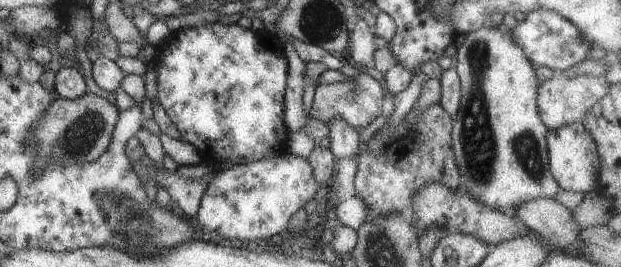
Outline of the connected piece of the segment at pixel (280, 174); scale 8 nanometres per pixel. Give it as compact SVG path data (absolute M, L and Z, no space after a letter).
M279 153L217 171L195 217L200 228L216 232L226 241L241 240L251 242L253 247L262 246L264 240L286 229L292 215L314 199L319 187L307 158Z

